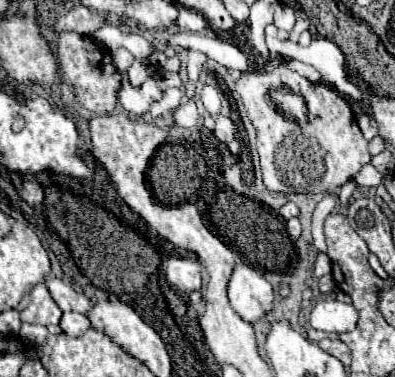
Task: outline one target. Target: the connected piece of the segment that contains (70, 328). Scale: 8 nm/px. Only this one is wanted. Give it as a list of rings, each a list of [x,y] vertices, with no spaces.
[[[66,312],[60,320],[60,328],[68,336],[82,336],[90,328],[90,320],[84,314],[78,314],[78,312]]]

